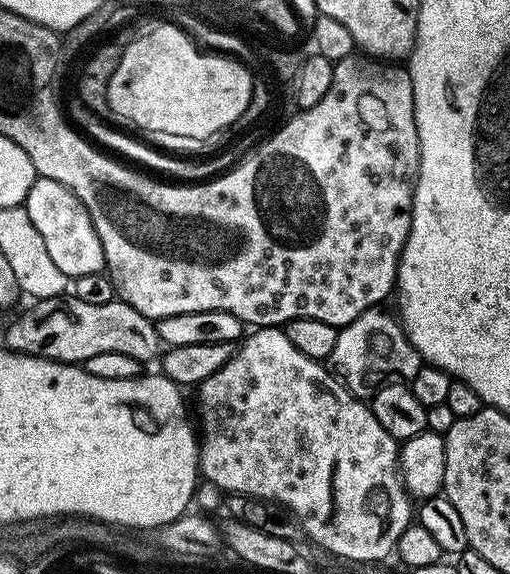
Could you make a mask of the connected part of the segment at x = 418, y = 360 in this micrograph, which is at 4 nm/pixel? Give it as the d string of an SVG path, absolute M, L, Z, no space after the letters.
M382 307L369 309L352 319L352 323L341 326L336 347L328 359L330 372L354 397L369 399L382 385L409 383L424 364L422 356L406 338L401 320L393 312L384 310Z

